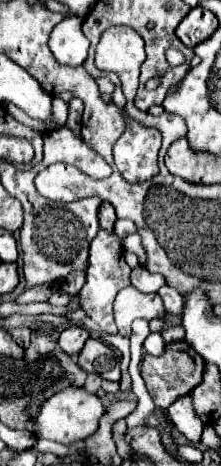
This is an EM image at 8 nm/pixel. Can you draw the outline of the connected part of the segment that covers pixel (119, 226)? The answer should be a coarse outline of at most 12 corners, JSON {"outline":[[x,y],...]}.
{"outline":[[117,220],[115,234],[125,238],[137,232],[137,226],[131,220]]}

